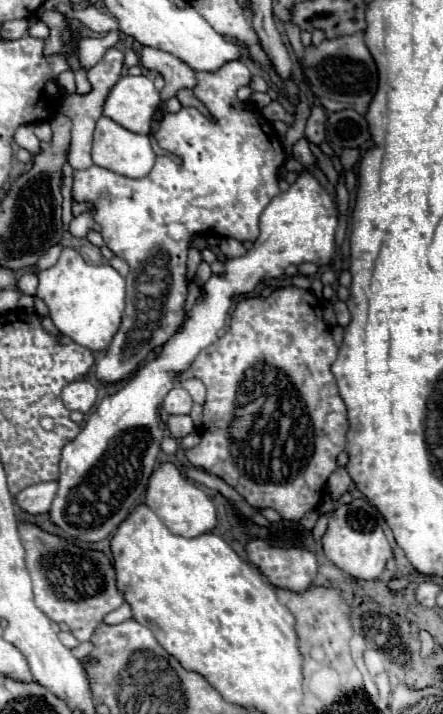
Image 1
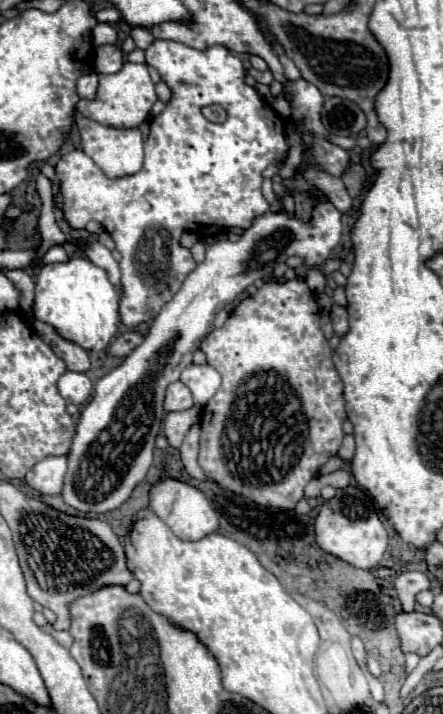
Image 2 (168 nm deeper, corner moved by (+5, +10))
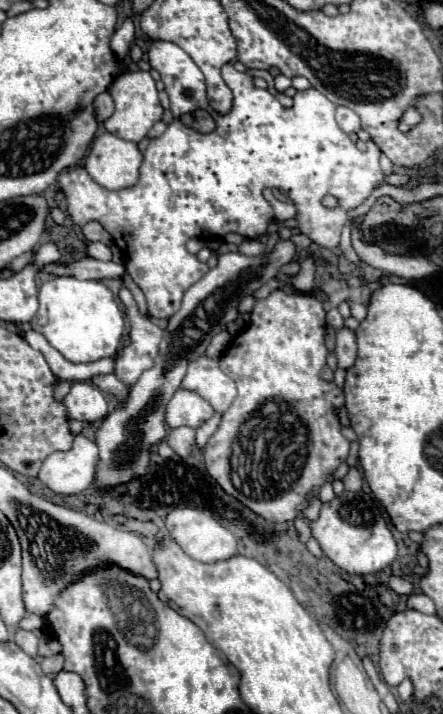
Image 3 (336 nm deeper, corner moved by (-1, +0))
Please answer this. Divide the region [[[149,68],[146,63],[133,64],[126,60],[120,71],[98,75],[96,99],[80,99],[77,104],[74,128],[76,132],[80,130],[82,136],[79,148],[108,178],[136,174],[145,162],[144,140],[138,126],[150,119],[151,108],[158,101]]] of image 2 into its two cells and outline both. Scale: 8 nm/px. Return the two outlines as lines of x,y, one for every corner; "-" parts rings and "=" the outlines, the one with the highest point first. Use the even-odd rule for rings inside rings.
126,60
120,71
98,75
99,85
96,99
80,99
77,104
77,113
108,127
120,129
139,128
138,126
142,122
150,119
151,108
158,101
149,68
146,63
133,64
=
80,113
75,114
74,128
76,132
80,130
80,136
82,136
82,144
79,144
79,148
86,156
94,160
106,177
118,179
136,174
142,169
143,162
145,162
144,140
138,128
120,129
104,126
104,124
85,118

